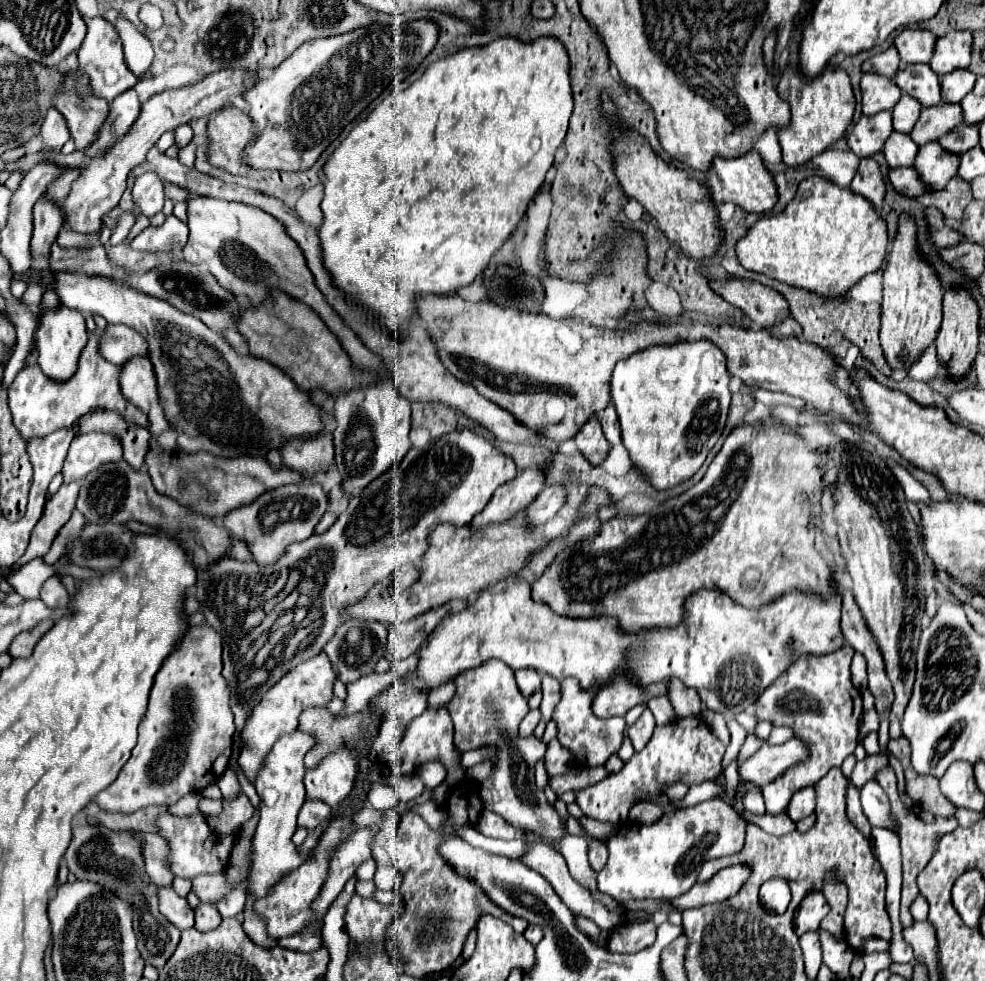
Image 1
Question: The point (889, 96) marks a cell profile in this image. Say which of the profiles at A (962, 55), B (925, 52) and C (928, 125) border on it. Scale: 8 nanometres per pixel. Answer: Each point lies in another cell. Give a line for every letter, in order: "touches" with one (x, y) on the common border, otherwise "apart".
A: apart
B: apart
C: apart

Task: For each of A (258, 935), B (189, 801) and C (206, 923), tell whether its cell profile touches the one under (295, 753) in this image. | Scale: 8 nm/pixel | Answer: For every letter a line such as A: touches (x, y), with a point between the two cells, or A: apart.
A: touches (247, 902)
B: apart
C: touches (218, 912)

